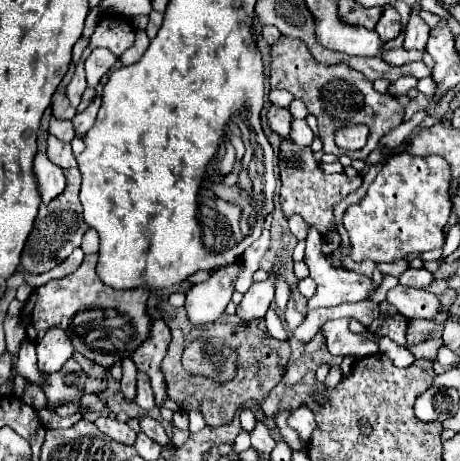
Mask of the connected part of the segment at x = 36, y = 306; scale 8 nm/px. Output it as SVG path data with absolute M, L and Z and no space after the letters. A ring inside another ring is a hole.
M98 253L86 255L80 269L72 275L48 281L46 285L34 289L30 299L24 303L20 321L26 329L28 341L32 343L38 343L50 327L60 327L66 331L78 353L102 367L112 367L124 357L130 357L148 337L150 317L146 313L146 301L150 289L138 287L132 291L114 291L112 287L106 287L98 279L96 261Z

